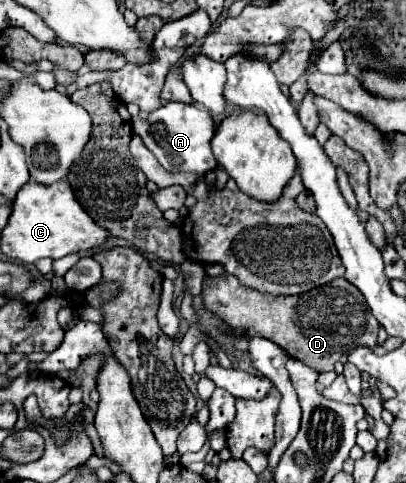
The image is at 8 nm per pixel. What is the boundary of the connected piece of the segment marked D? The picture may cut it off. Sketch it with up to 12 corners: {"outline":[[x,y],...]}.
{"outline":[[223,272],[205,308],[317,372],[379,322],[345,278],[299,296]]}

